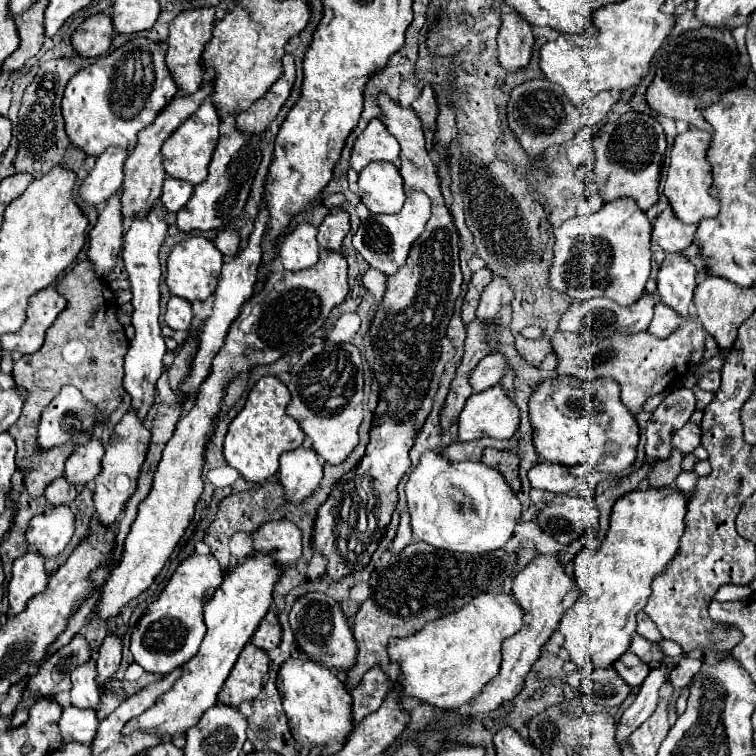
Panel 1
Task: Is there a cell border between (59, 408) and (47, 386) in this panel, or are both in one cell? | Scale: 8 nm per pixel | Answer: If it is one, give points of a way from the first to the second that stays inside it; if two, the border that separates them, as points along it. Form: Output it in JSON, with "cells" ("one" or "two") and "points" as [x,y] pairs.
{"cells":"two","points":[[38,426],[42,411],[48,406],[48,403],[52,402],[52,399],[56,397],[62,387],[73,385],[81,391]]}

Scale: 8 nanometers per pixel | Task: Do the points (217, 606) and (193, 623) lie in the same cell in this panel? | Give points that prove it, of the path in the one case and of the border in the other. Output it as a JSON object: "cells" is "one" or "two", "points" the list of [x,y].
{"cells":"two","points":[[182,668],[200,650],[207,631],[203,618],[204,605],[212,599],[213,592],[216,592],[216,589],[223,583],[225,576]]}

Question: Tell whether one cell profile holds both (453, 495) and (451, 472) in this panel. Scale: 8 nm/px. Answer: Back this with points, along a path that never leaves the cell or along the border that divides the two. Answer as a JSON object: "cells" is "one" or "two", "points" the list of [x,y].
{"cells":"one","points":[[445,489]]}

